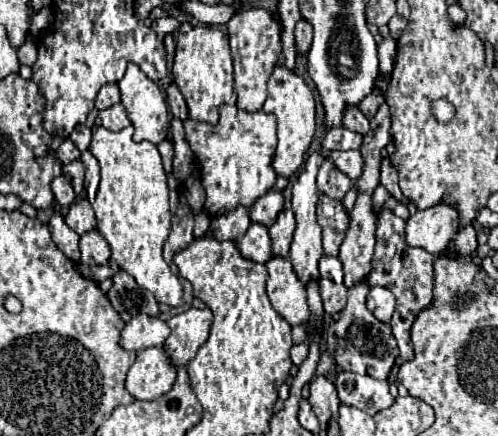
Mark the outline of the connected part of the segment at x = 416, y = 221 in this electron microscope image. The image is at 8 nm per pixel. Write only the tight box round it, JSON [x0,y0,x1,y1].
[407,203,459,255]

